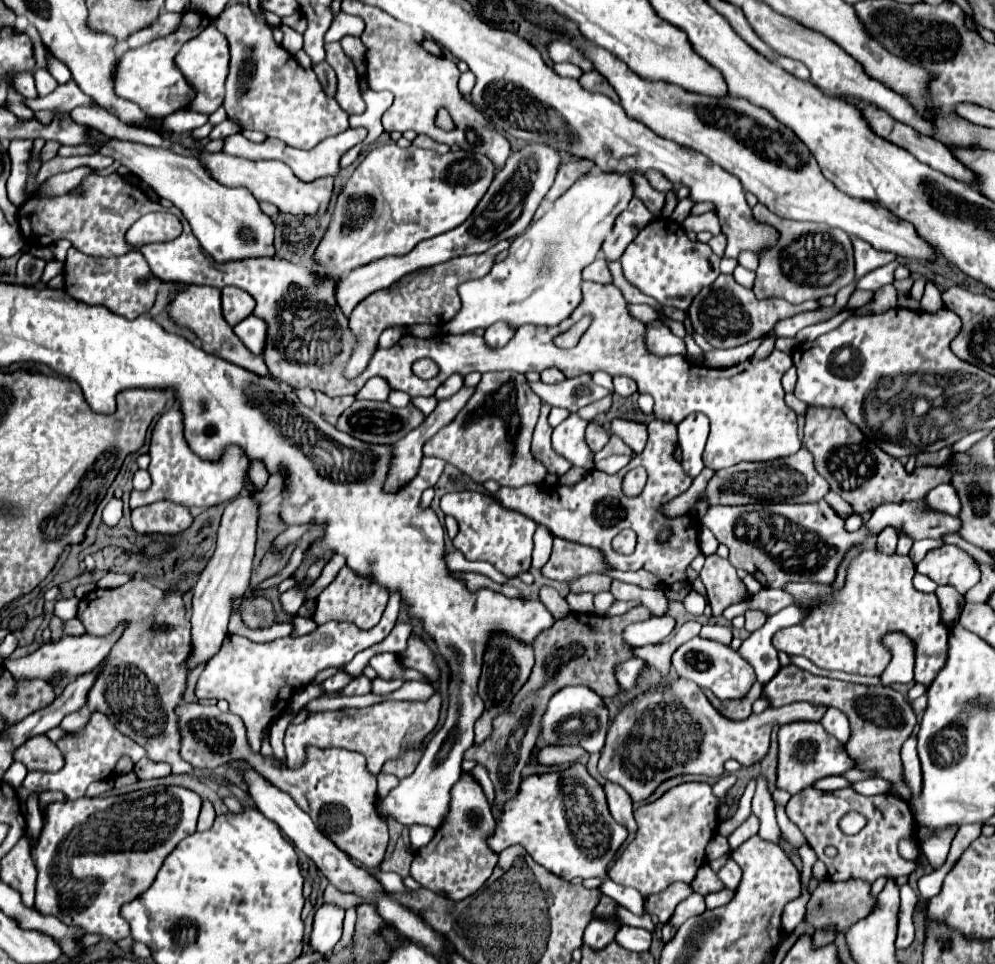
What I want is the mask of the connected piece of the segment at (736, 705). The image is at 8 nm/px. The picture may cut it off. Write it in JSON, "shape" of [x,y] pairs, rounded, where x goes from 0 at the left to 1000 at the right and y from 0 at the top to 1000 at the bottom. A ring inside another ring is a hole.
{"shape":[[[759,707],[759,712],[751,718],[751,722],[743,724],[743,726],[723,726],[719,724],[719,720],[715,716],[707,716],[707,720],[711,722],[711,726],[729,743],[735,747],[747,747],[751,743],[755,743],[755,732],[757,728],[765,722],[765,710]]]}

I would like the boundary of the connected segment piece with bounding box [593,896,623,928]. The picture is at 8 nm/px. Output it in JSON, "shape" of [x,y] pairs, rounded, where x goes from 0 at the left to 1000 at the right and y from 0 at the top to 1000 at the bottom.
{"shape":[[[604,929],[602,932],[602,938],[598,940],[596,944],[596,952],[606,952],[606,954],[616,954],[620,959],[620,963],[624,963],[626,959],[622,956],[622,950],[620,950],[620,944],[624,942],[622,936],[618,936],[616,932],[612,929]]]}

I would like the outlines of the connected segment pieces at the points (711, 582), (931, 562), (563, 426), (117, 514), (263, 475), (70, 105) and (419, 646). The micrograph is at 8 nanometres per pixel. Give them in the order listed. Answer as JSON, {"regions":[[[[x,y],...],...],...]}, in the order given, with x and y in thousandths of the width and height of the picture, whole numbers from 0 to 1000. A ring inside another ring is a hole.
{"regions":[[[[721,575],[711,577],[705,591],[705,602],[711,610],[713,627],[719,639],[725,639],[731,629],[749,622],[751,610],[741,598],[741,591],[735,587],[733,579],[723,579]]],[[[948,562],[946,568],[938,568],[922,585],[922,593],[934,598],[942,606],[956,606],[964,616],[970,616],[984,604],[984,583],[960,564]]],[[[574,429],[556,446],[556,467],[572,477],[576,483],[594,490],[598,488],[598,477],[588,459],[588,442],[588,436],[584,436],[580,429]]],[[[112,517],[108,521],[108,525],[104,527],[104,541],[108,546],[116,546],[120,539],[122,539],[122,533],[124,533],[124,519],[122,517]]],[[[254,479],[252,481],[252,498],[256,500],[256,508],[262,508],[268,500],[268,488],[262,479]]],[[[69,83],[67,87],[59,87],[49,100],[37,102],[37,104],[27,104],[29,110],[37,116],[37,114],[51,114],[51,116],[71,116],[73,112],[79,110],[95,110],[95,106],[91,106],[91,102],[87,102],[87,98],[83,98],[73,83]]],[[[413,660],[411,672],[405,678],[401,678],[401,683],[407,693],[417,693],[417,695],[425,697],[433,707],[439,705],[439,691],[435,687],[435,678],[429,672],[429,668],[425,668],[421,662]]]]}

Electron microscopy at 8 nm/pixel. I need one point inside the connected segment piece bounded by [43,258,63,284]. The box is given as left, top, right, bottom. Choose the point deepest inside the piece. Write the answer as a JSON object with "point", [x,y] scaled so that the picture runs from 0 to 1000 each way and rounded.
{"point":[54,277]}

